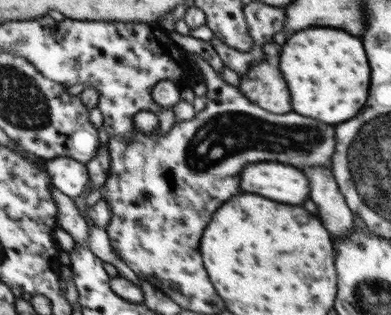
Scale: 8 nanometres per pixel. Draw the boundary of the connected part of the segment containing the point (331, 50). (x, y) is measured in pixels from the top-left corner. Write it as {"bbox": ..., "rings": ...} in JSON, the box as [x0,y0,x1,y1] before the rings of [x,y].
{"bbox":[279,27,371,123],"rings":[[[309,27],[287,39],[279,59],[291,91],[293,111],[323,123],[343,123],[365,107],[371,69],[359,37],[331,27]]]}

